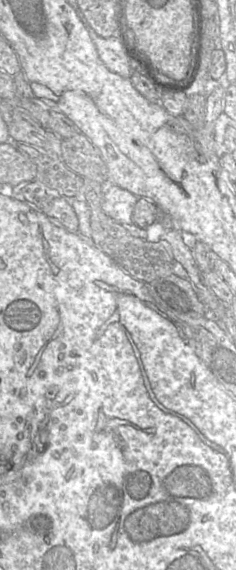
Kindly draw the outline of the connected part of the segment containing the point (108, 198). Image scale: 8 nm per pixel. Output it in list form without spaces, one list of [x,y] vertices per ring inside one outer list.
[[[107,185],[103,190],[101,208],[133,236],[147,240],[147,231],[133,223],[132,216],[137,196],[116,185]]]

